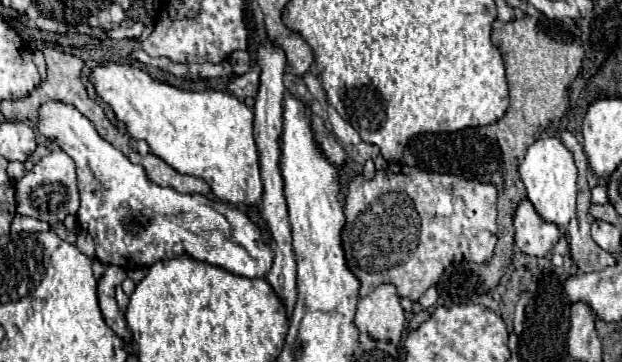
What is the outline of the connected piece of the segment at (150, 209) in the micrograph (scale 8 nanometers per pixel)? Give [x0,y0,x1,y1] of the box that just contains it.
[38,101,274,277]

